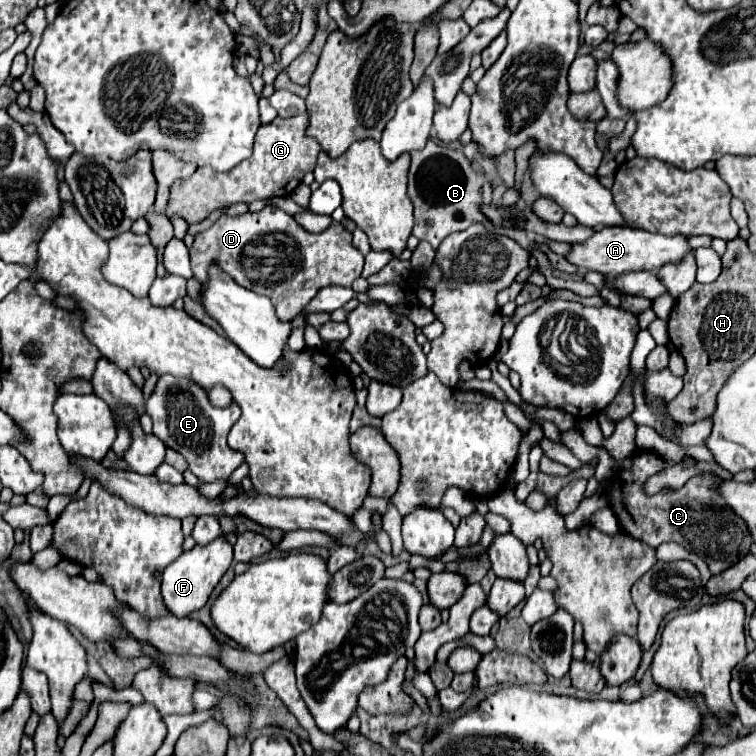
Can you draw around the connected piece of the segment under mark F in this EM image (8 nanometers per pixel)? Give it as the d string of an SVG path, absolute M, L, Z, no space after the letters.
M220 536L208 546L194 546L190 552L184 552L178 560L166 566L162 576L162 602L166 602L170 614L182 618L200 610L208 602L214 586L224 576L230 564L232 564L232 546L226 542L226 536Z

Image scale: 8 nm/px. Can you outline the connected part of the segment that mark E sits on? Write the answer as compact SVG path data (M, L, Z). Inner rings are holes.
M168 374L160 376L152 396L146 402L146 414L150 414L154 422L154 436L160 438L168 448L180 452L200 482L214 482L220 478L226 480L244 462L242 452L236 452L226 444L230 426L234 426L234 422L240 418L238 404L232 402L226 408L212 406L208 392L196 382ZM168 382L174 384L168 386Z

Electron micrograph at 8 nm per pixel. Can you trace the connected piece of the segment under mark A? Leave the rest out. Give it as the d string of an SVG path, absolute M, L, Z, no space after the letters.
M614 226L614 228L600 228L586 242L572 244L570 252L566 254L566 260L578 268L594 270L608 278L614 278L618 274L634 270L658 272L666 262L678 262L686 252L690 252L690 246L688 238L684 236L662 236L646 232L642 228Z

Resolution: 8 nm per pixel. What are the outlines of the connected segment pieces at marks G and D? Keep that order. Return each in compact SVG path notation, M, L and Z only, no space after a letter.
M298 114L298 116L292 116L292 118L276 116L270 124L262 124L258 128L258 132L256 132L254 152L252 152L252 156L248 160L240 162L238 166L234 166L228 172L218 172L218 174L214 174L214 170L210 166L202 166L190 178L186 178L182 182L176 182L172 186L172 190L170 190L170 202L166 206L166 216L168 218L180 216L188 224L196 224L196 222L206 220L214 210L228 208L228 206L232 206L236 202L250 204L254 200L266 200L266 198L272 198L272 196L290 196L294 192L294 188L302 182L304 174L314 170L316 158L318 158L318 152L320 152L318 142L314 138L306 136L306 126L308 126L308 114Z
M266 206L264 210L256 214L240 214L236 218L220 216L208 230L194 236L194 246L190 248L190 260L192 260L192 272L194 278L202 284L208 282L208 268L210 264L218 264L230 278L234 278L236 284L242 288L248 288L256 294L264 294L272 300L276 306L276 314L280 320L288 322L292 320L324 286L352 286L352 282L360 276L364 266L364 256L356 250L352 244L352 232L348 232L340 222L332 222L324 232L310 234L306 232L292 216L288 216L280 208Z

